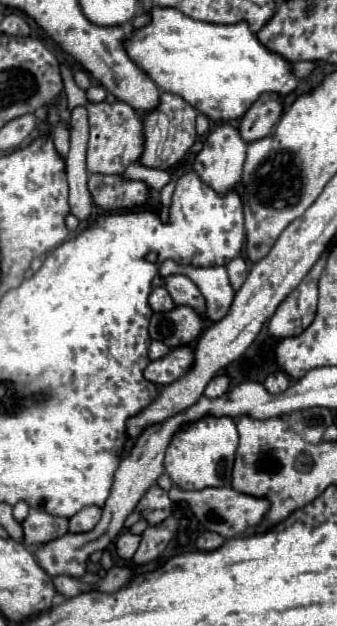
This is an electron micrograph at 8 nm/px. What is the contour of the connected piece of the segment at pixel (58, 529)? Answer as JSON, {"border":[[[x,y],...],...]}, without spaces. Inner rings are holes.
{"border":[[[31,509],[27,519],[23,521],[23,531],[25,531],[25,545],[43,545],[67,533],[67,519]]]}

